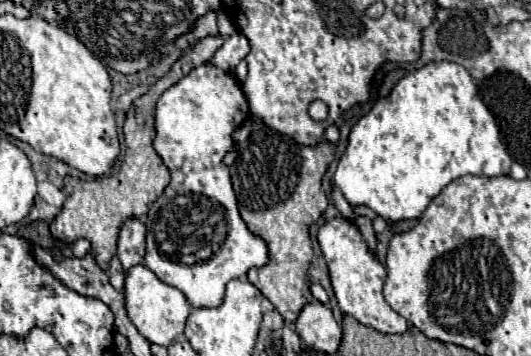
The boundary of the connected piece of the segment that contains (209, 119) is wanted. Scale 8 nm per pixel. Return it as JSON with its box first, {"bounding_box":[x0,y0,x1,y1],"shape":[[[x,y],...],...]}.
{"bounding_box":[144,66,268,308],"shape":[[[198,66],[188,76],[184,76],[178,84],[168,88],[158,104],[156,104],[156,138],[154,148],[168,166],[172,174],[172,182],[164,190],[164,194],[150,206],[146,216],[146,256],[144,264],[164,282],[188,298],[194,308],[204,306],[220,306],[224,300],[226,282],[234,278],[246,276],[246,272],[254,266],[264,266],[268,256],[266,242],[252,234],[244,220],[240,218],[236,206],[236,194],[232,190],[230,172],[224,166],[222,158],[226,152],[234,148],[230,134],[250,116],[250,108],[240,84],[232,78],[232,74],[216,68],[216,66]]]}

